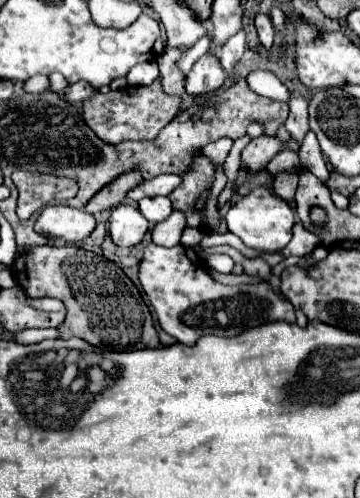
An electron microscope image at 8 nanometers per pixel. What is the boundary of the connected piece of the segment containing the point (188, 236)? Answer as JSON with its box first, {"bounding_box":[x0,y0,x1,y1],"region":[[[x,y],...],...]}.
{"bounding_box":[182,227,204,247],"region":[[[186,227],[184,233],[182,233],[182,245],[186,247],[196,247],[204,237],[204,231],[200,229],[192,229],[192,227]]]}

